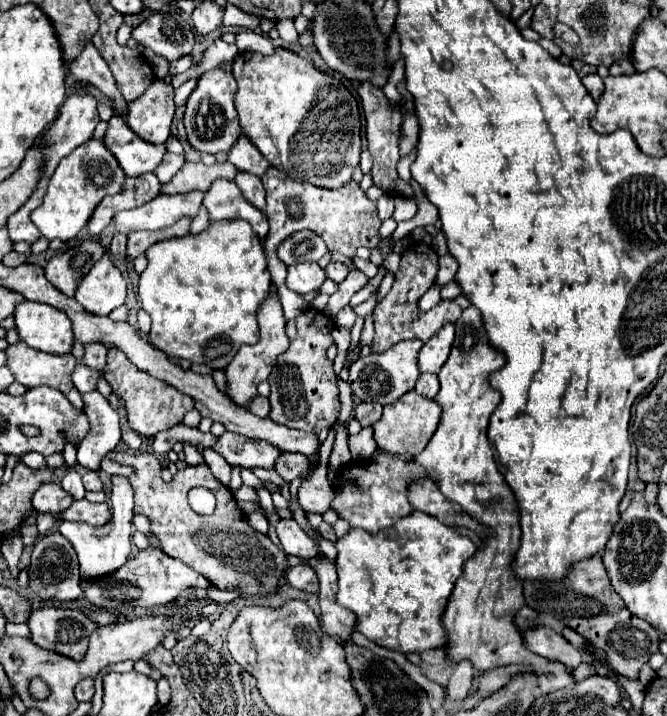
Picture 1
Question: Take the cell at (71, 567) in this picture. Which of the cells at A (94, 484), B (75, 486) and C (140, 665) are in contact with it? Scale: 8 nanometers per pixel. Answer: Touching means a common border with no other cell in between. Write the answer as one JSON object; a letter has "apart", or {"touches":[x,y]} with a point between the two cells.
{"A":"apart","B":"apart","C":"apart"}

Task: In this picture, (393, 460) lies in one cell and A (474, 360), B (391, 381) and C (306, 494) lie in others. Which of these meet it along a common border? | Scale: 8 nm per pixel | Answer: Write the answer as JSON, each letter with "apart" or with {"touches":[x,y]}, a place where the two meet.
{"A":{"touches":[422,465]},"B":"apart","C":{"touches":[334,493]}}

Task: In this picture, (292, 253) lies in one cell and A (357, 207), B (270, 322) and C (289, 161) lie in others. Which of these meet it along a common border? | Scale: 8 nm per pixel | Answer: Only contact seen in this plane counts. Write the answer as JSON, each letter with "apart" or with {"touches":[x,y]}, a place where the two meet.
{"A":{"touches":[293,233]},"B":"apart","C":"apart"}

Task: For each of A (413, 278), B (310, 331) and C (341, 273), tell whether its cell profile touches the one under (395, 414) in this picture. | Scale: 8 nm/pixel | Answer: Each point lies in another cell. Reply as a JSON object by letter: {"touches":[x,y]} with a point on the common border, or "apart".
{"A":"apart","B":"apart","C":"apart"}

